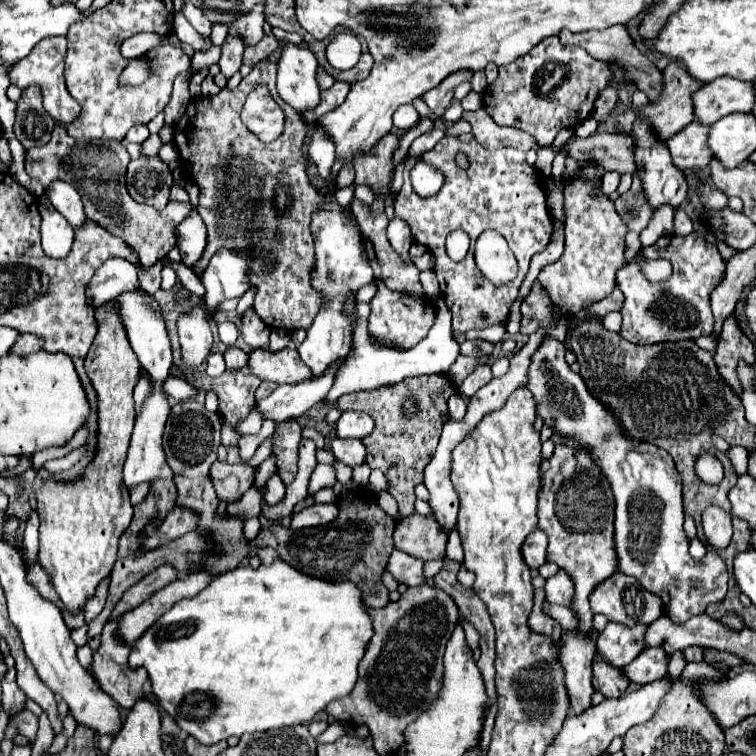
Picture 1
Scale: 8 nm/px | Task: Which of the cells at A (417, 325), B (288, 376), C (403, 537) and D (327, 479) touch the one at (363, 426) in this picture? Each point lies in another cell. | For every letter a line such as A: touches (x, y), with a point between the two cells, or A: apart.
A: apart
B: apart
C: apart
D: apart

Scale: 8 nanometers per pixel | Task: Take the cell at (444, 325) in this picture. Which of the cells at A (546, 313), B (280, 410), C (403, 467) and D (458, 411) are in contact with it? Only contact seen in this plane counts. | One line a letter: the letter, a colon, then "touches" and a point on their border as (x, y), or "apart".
A: apart
B: touches (333, 381)
C: touches (390, 384)
D: apart

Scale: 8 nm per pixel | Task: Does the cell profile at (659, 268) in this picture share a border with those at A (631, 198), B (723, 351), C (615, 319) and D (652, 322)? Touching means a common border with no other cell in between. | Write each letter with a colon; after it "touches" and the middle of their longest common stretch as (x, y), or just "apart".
A: touches (635, 253)
B: apart
C: apart
D: touches (653, 258)

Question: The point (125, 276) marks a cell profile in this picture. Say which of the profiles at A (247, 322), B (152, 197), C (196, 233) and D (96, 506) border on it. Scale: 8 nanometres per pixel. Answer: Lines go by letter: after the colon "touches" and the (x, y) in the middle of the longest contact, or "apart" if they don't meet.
A: apart
B: apart
C: apart
D: touches (104, 303)

